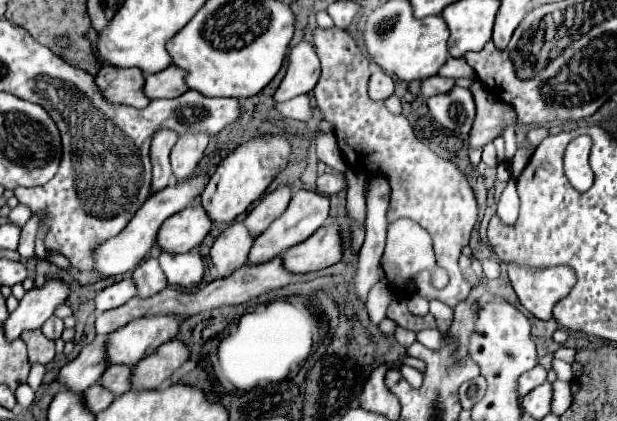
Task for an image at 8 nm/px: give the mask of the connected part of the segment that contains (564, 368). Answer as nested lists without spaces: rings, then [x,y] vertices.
[[[554,359],[554,361],[552,361],[552,371],[556,373],[558,379],[562,379],[562,381],[572,381],[572,369],[570,369],[570,363],[560,361],[560,359]]]

